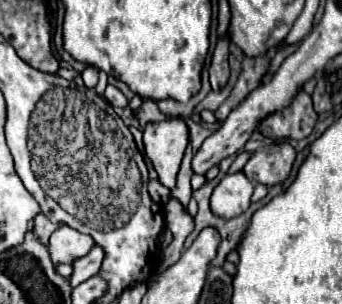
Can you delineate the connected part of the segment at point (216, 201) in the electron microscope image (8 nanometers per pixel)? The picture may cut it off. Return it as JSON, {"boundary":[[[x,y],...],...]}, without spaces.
{"boundary":[[[242,172],[224,176],[210,196],[212,214],[228,220],[246,212],[250,208],[252,192],[254,192],[254,184]]]}

